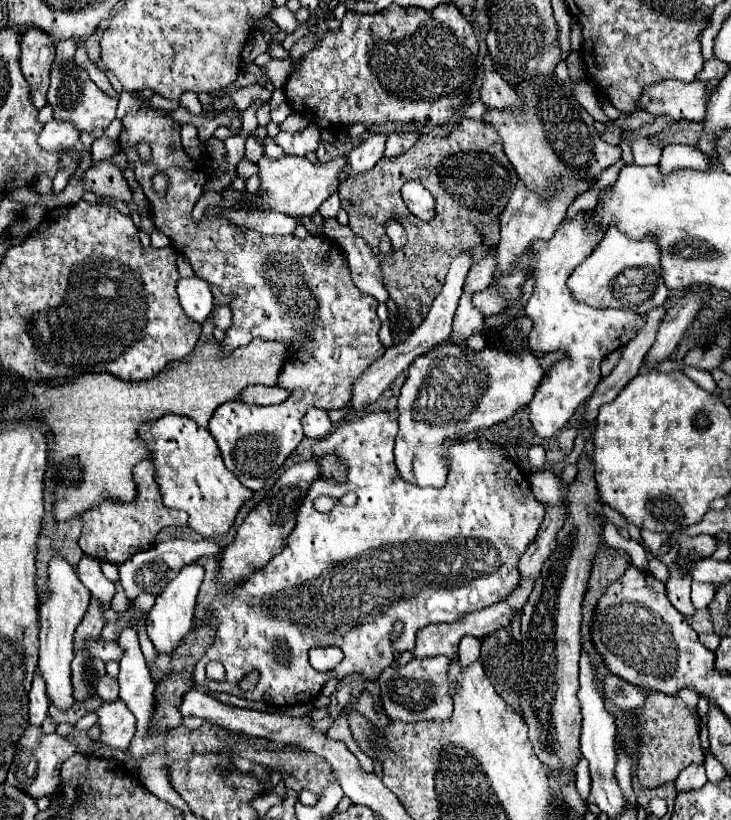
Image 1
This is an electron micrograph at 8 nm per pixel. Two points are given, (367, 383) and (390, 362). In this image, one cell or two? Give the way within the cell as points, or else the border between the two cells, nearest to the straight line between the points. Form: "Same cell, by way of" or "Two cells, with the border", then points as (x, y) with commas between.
Same cell, by way of (381, 372)

